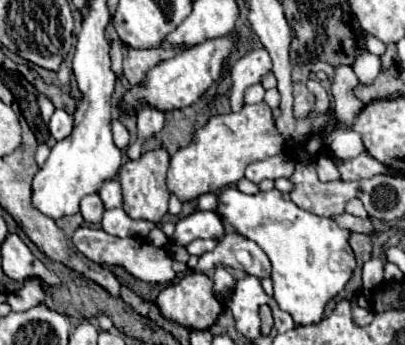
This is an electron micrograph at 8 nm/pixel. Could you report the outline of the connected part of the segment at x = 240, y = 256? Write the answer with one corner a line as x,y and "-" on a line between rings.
237,232
225,234
213,252
203,254
197,264
197,270
207,272
207,270
215,268
217,264
223,264
223,266
229,266
235,270
243,270
257,278
271,276
271,262
267,258
267,254
255,242
243,238

